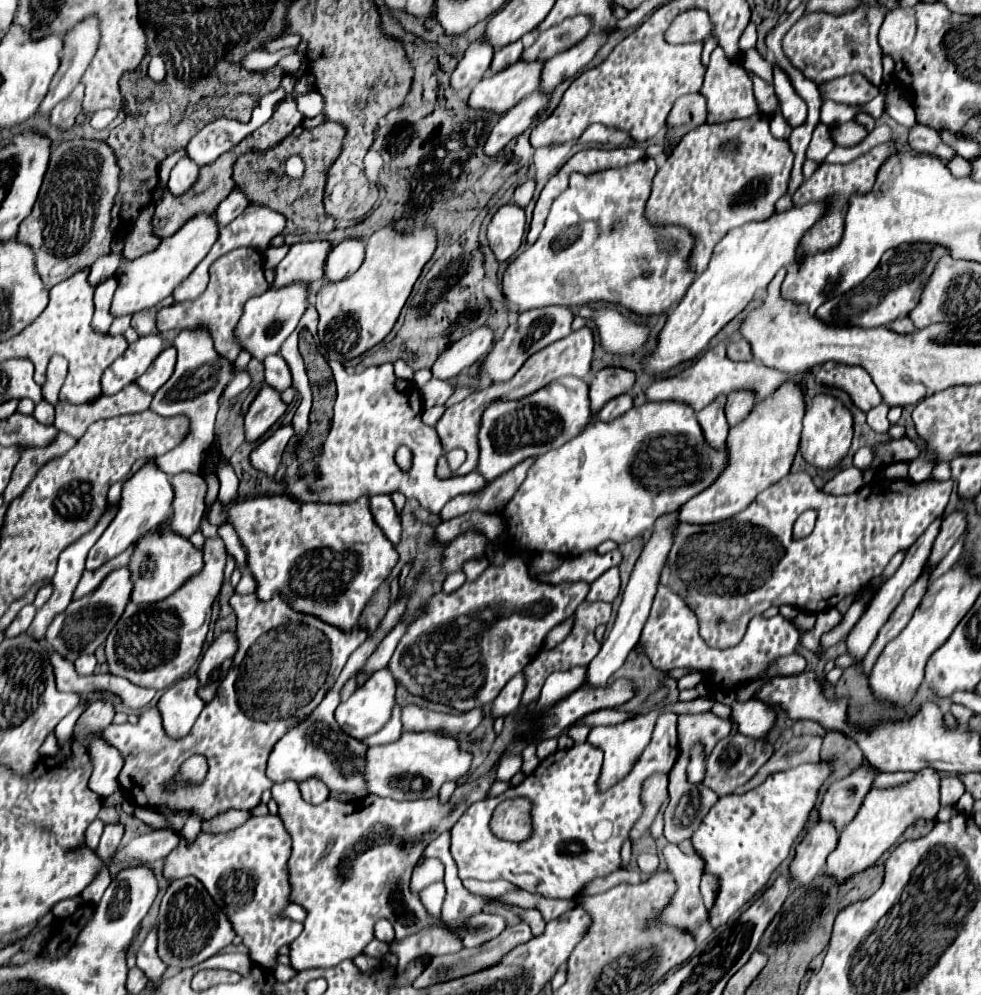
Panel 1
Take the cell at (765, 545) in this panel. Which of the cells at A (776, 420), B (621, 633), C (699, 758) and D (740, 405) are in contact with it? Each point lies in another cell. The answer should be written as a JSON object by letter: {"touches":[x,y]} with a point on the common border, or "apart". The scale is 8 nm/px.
{"A":{"touches":[741,510]},"B":{"touches":[668,552]},"C":"apart","D":"apart"}

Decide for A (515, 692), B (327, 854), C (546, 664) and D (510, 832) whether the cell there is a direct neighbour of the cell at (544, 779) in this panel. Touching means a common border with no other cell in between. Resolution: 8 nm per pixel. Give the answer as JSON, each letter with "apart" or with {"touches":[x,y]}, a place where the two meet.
{"A":"apart","B":{"touches":[465,812]},"C":"apart","D":{"touches":[530,814]}}

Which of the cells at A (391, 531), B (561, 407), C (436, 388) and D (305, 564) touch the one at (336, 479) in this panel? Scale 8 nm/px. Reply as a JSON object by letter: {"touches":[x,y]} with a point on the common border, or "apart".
{"A":{"touches":[381,494]},"B":{"touches":[482,475]},"C":{"touches":[421,398]},"D":{"touches":[349,500]}}

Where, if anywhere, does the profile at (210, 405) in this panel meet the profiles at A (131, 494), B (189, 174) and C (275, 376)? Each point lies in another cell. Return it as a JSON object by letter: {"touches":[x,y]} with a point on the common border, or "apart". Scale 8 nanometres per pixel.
{"A":{"touches":[161,470]},"B":"apart","C":"apart"}

